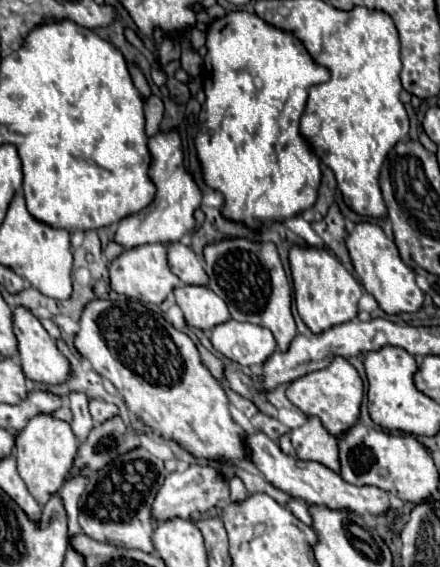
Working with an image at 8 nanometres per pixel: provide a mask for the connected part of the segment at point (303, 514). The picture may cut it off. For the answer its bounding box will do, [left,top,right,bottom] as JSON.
[287,498,313,527]

